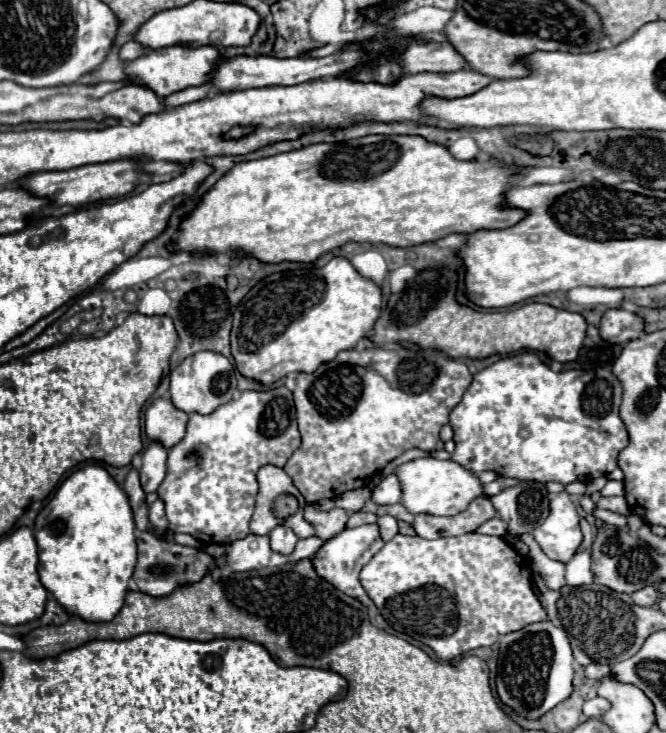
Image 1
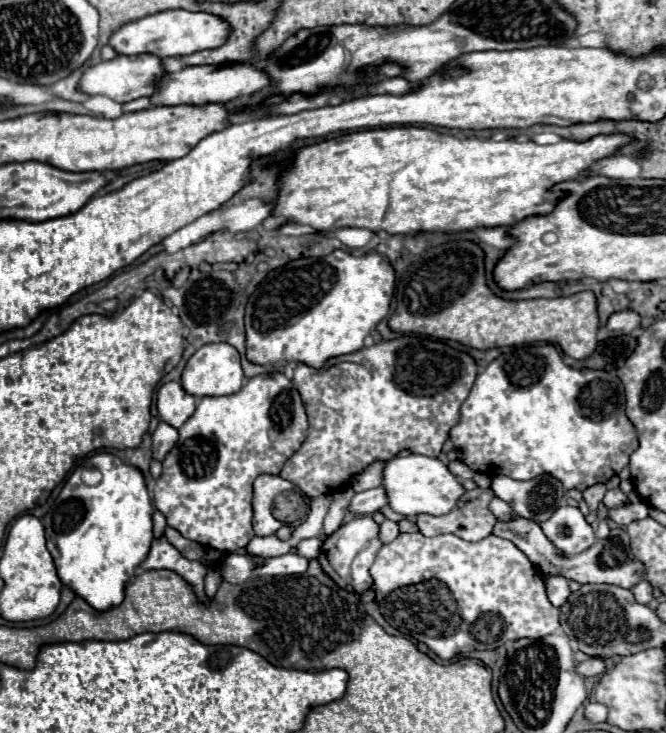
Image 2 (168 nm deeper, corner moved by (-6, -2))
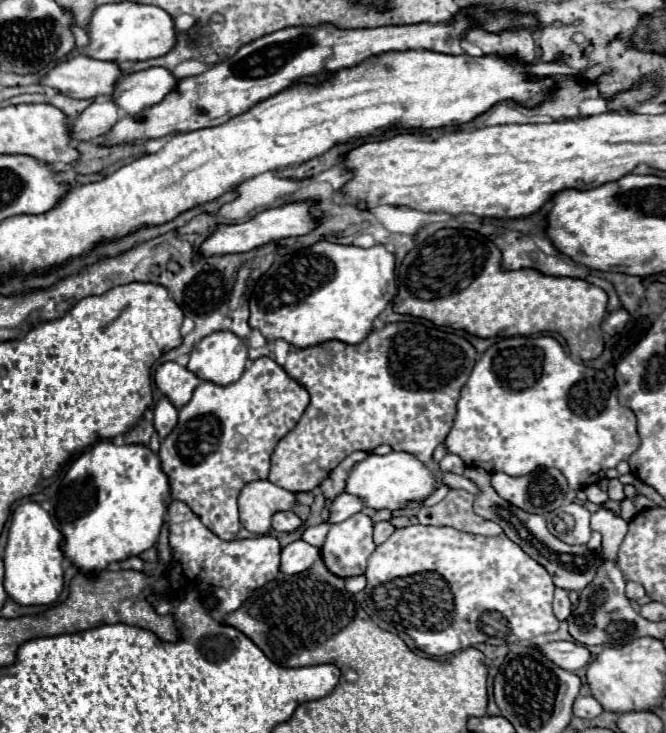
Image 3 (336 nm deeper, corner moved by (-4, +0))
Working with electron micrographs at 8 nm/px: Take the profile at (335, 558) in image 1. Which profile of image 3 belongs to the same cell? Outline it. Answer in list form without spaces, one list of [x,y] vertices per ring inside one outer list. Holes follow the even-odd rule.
[[[358,512],[340,524],[332,524],[322,546],[322,560],[340,578],[358,576],[366,570],[366,560],[374,552],[372,520]]]

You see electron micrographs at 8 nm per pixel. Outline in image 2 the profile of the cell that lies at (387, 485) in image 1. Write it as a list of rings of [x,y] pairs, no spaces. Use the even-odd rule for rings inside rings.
[[[382,486],[366,490],[366,492],[358,492],[352,502],[350,502],[350,512],[356,514],[374,514],[378,512],[382,506],[388,504],[388,496],[386,490]]]

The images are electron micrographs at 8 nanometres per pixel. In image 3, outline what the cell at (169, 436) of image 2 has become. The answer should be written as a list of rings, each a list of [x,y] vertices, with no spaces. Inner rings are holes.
[[[162,396],[154,408],[154,428],[160,434],[160,438],[168,436],[176,426],[176,422],[178,422],[178,408],[166,396]]]

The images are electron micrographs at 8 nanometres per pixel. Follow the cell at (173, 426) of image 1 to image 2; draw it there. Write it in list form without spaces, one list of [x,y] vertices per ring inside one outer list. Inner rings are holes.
[[[168,382],[158,390],[156,408],[162,422],[180,428],[196,410],[196,398],[186,394],[178,382]]]

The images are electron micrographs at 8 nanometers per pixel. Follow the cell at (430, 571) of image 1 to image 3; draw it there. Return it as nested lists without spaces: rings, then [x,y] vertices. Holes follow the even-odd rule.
[[[412,524],[396,528],[394,534],[368,558],[366,604],[384,622],[392,622],[398,632],[406,632],[418,650],[430,656],[446,656],[476,644],[514,644],[556,632],[560,622],[552,612],[554,584],[550,574],[534,558],[524,554],[506,534],[474,536],[448,526]]]

